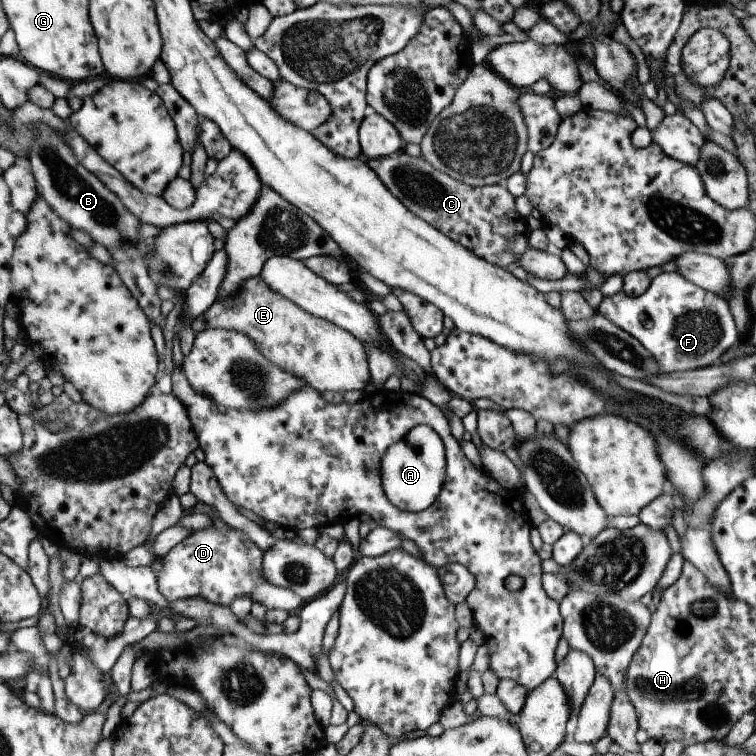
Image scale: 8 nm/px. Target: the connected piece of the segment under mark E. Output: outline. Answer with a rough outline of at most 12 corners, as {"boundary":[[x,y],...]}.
{"boundary":[[261,275],[205,314],[320,393],[369,389],[362,342]]}

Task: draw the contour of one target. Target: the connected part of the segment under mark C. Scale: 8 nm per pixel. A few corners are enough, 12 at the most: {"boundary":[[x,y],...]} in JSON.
{"boundary":[[404,151],[364,159],[411,212],[507,269],[530,247],[505,183]]}

